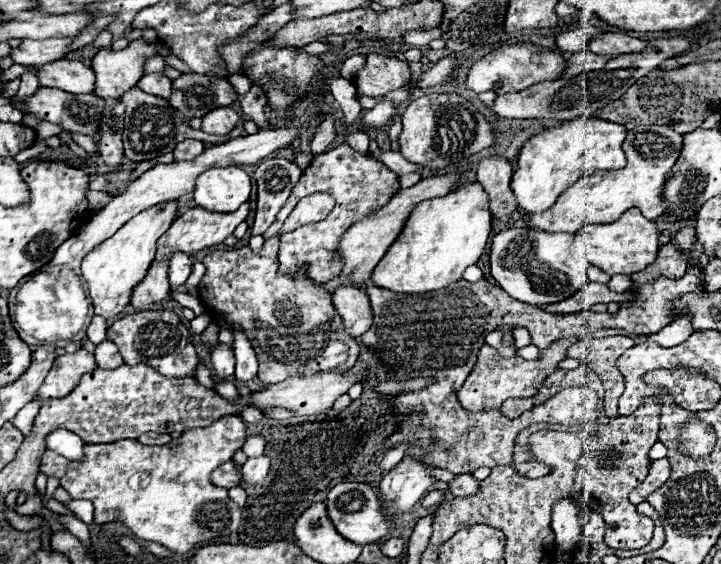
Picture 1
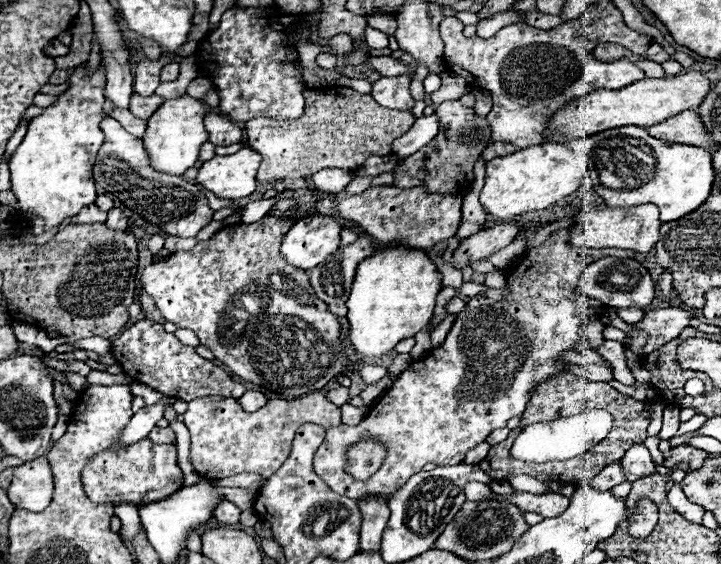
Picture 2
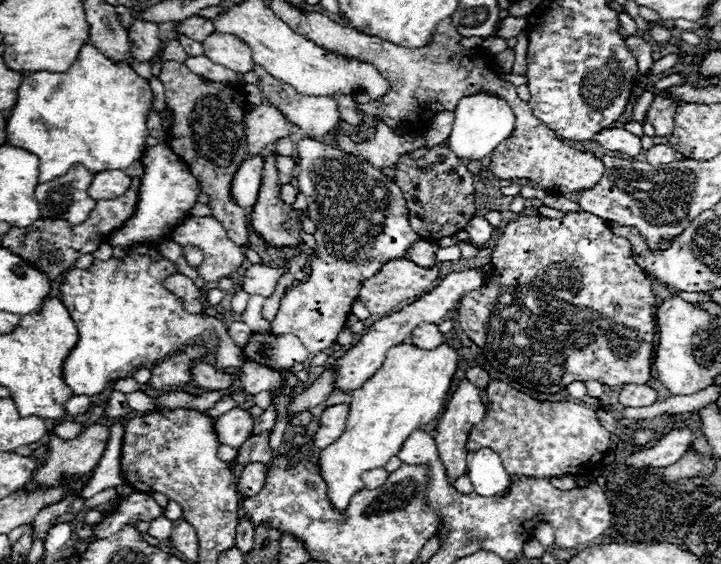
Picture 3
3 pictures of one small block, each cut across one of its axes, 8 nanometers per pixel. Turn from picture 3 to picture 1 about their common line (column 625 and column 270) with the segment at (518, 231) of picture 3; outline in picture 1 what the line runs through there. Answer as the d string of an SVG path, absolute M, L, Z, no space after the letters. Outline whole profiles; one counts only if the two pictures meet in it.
M276 236L268 238L260 252L252 252L248 246L208 252L202 260L206 274L198 284L202 306L246 334L260 362L258 380L264 384L278 384L292 376L312 376L326 370L350 370L360 354L360 346L344 332L342 320L338 320L332 306L332 294L318 282L302 276L302 270L294 276L280 272L278 252L280 240Z

